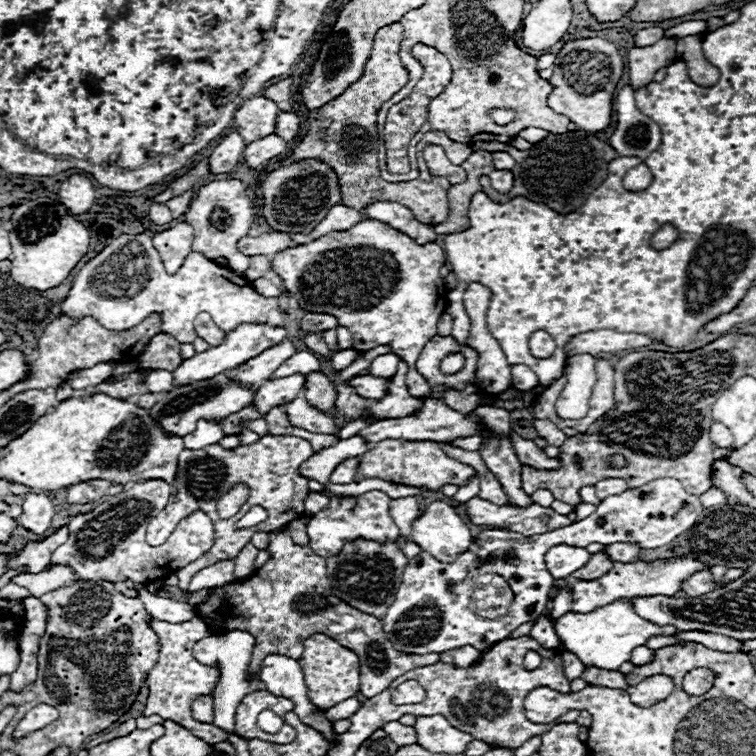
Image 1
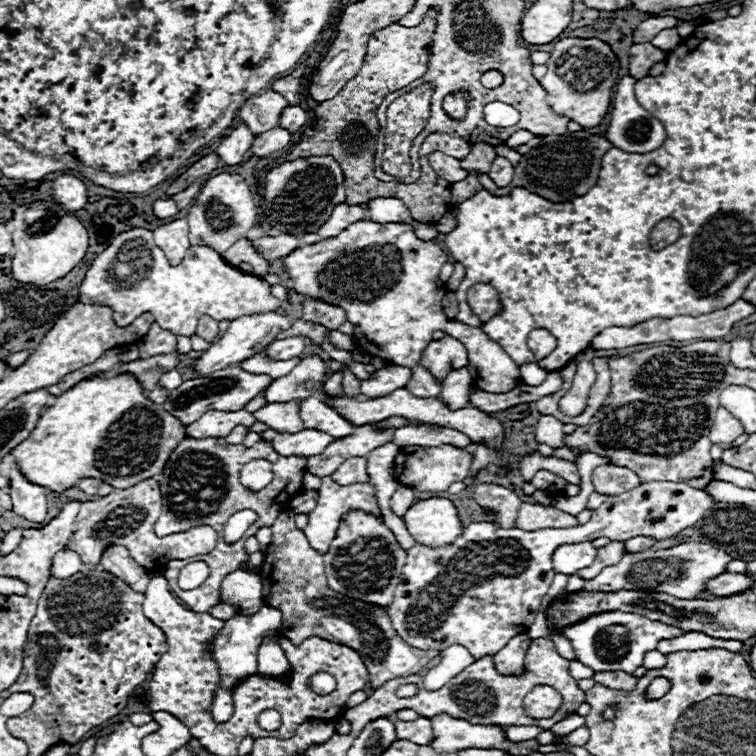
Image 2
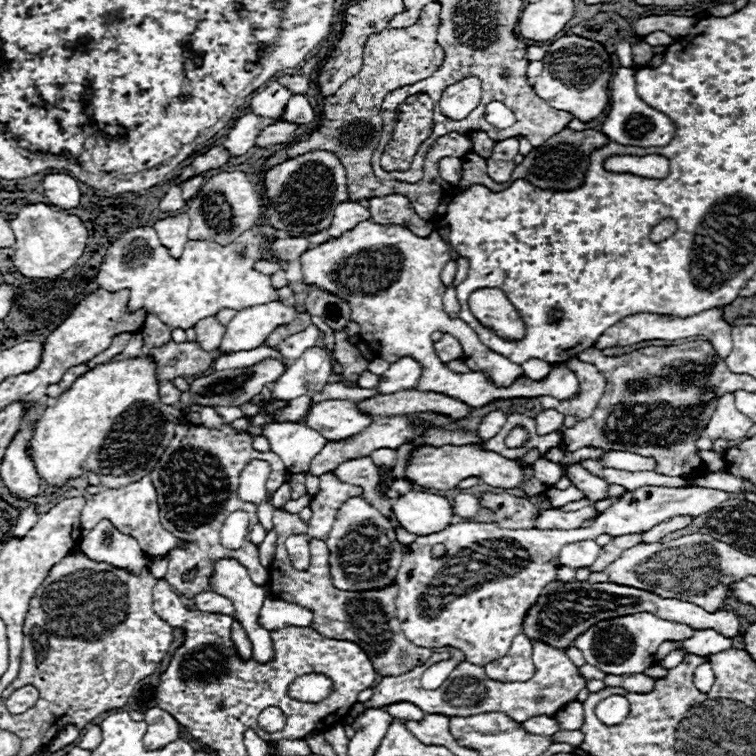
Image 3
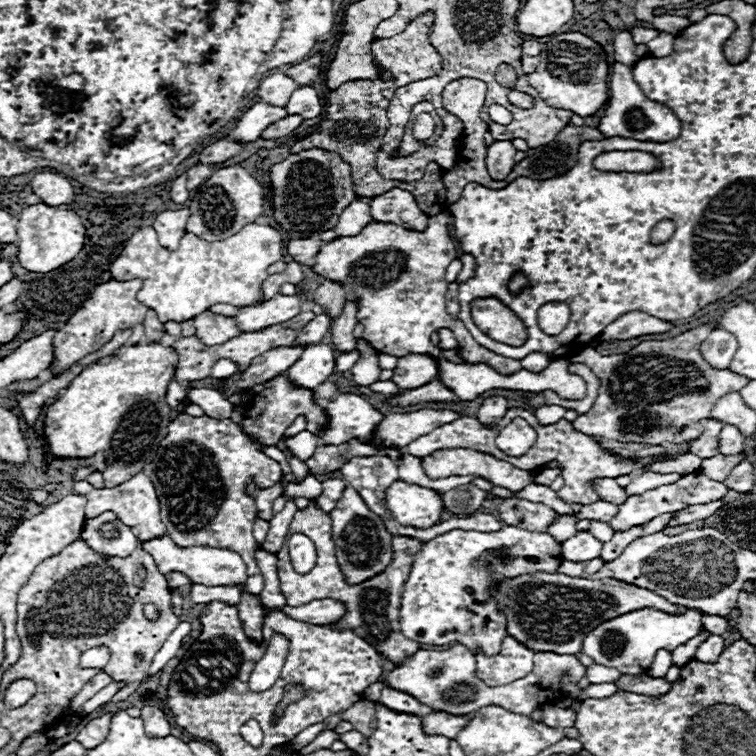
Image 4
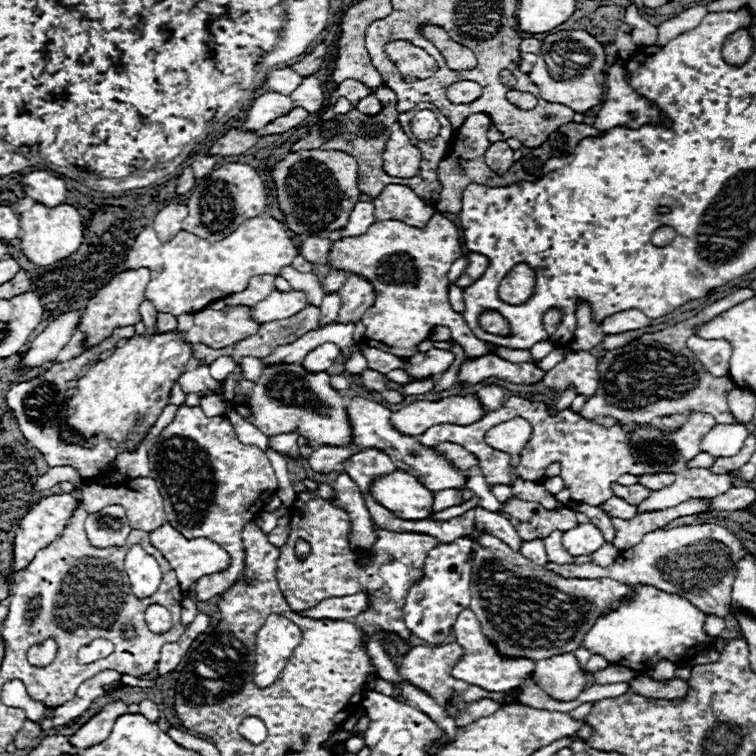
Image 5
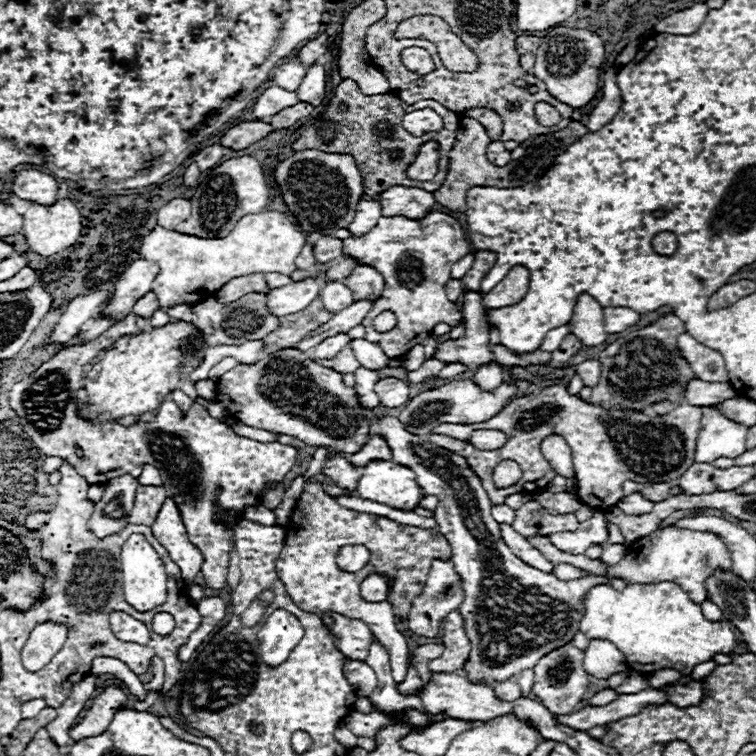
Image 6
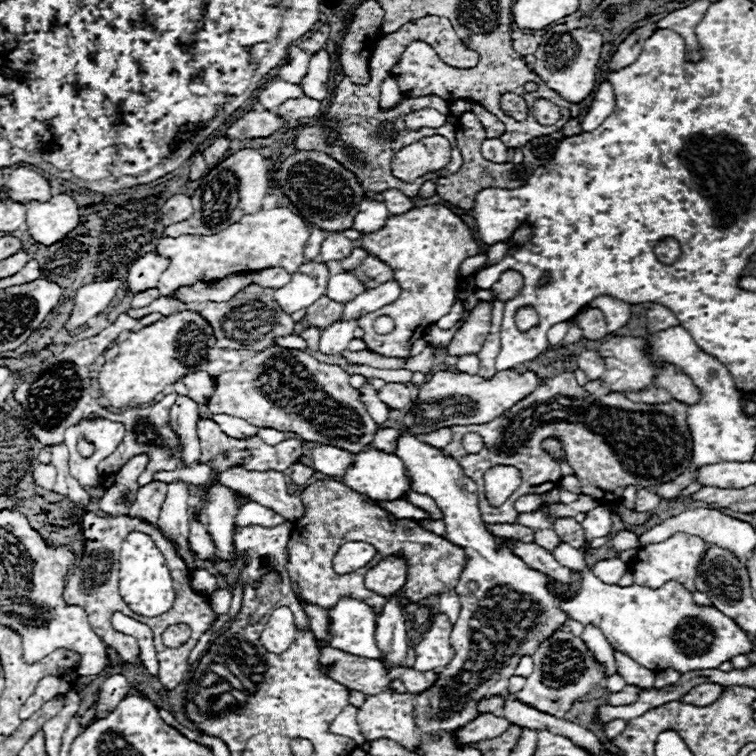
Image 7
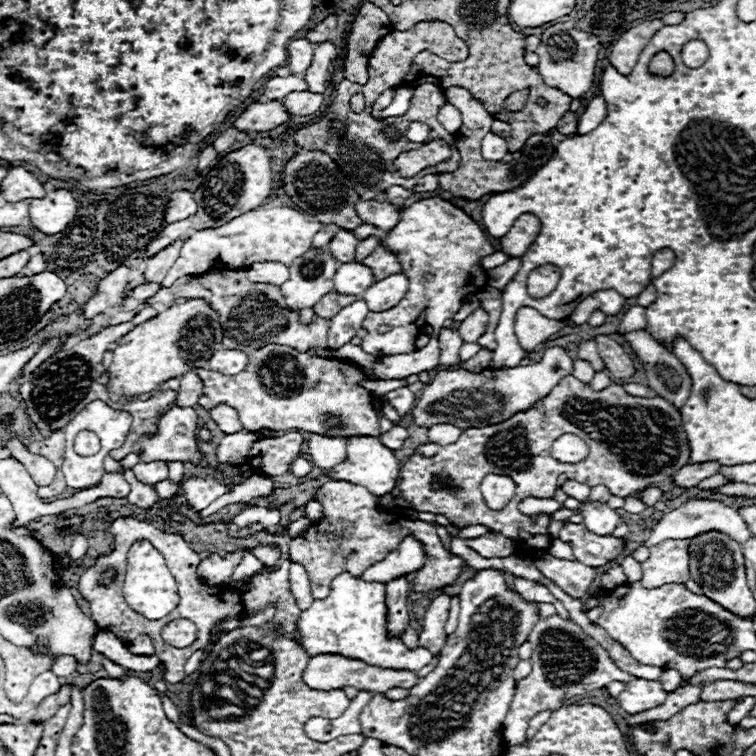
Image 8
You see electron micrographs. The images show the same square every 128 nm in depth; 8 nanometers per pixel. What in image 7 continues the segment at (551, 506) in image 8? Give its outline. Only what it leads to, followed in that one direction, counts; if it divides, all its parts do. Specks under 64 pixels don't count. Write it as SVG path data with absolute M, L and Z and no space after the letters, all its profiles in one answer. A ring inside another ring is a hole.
M536 494L520 496L520 498L514 502L516 512L532 512L532 510L536 510L536 508L540 508L540 506L544 506L544 504L542 504L540 496L536 496Z

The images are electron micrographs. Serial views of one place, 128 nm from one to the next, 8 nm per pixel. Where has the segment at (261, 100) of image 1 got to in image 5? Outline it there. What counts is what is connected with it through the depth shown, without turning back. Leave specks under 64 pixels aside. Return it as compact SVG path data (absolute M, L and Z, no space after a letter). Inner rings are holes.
M292 68L272 70L266 76L266 88L270 92L278 92L284 96L290 96L294 92L294 88L298 88L298 84L302 84L302 76L298 76Z

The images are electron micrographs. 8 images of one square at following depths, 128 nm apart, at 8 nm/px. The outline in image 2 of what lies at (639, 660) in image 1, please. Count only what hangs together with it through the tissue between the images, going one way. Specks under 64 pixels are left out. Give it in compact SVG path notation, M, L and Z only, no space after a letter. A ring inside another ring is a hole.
M650 650L650 652L644 654L644 664L642 664L642 666L648 668L648 670L650 670L650 668L660 668L660 666L664 666L664 662L666 662L664 658L666 658L666 656L660 654L658 650Z

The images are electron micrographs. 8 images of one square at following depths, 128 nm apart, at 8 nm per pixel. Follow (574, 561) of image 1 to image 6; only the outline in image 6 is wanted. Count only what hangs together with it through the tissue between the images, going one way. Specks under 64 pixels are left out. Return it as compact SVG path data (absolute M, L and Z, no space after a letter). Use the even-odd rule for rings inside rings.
M596 510L592 518L580 522L578 530L574 532L558 532L548 536L550 542L568 554L582 554L592 544L604 544L608 540L608 530L604 522L604 512Z

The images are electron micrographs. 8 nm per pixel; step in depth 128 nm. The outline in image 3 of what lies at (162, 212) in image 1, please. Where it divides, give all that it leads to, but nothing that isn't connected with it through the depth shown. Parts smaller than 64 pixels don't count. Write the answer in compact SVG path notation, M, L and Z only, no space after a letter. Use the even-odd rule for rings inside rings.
M172 184L170 190L164 194L164 198L160 200L158 208L160 208L162 212L176 212L176 210L180 210L182 206L186 206L186 202L182 200L182 192L180 192L180 190L182 190L182 188L180 188L178 184Z

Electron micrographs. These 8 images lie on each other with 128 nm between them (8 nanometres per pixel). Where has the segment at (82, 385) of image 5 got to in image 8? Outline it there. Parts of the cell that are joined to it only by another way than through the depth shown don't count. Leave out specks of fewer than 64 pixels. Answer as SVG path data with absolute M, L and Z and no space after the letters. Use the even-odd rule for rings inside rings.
M184 300L120 338L112 352L116 378L108 378L108 388L126 398L158 390L166 380L206 366L212 352L222 348L220 340L222 326L218 324L218 314L204 300Z

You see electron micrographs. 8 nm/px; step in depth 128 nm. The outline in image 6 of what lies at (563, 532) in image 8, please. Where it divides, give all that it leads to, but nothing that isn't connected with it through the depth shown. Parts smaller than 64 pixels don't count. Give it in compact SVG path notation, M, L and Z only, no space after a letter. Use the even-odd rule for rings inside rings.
M530 500L516 510L512 528L522 536L550 536L554 532L570 532L578 528L574 514L548 514L538 502Z

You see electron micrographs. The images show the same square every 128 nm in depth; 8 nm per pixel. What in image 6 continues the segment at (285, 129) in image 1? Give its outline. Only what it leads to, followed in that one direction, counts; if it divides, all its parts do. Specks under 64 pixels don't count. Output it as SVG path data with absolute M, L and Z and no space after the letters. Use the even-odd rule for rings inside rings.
M314 64L308 68L308 74L304 76L302 84L298 86L296 94L300 102L308 102L312 106L322 104L324 100L324 84L326 84L326 72L320 64Z

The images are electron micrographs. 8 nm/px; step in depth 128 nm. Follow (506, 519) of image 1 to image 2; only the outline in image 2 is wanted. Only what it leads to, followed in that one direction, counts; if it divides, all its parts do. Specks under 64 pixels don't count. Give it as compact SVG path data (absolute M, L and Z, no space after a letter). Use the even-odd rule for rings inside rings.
M522 504L518 510L518 518L514 522L516 528L534 531L542 528L570 528L578 524L578 520L570 514L564 514L552 506L542 504Z

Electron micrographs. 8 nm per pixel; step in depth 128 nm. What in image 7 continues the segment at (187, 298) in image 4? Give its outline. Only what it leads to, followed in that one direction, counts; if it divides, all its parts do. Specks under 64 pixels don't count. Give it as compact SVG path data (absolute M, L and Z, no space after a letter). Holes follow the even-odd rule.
M288 208L260 210L256 214L246 214L230 228L214 236L178 236L178 238L158 238L156 254L170 260L166 272L160 276L156 288L162 296L172 294L182 286L192 286L196 282L222 280L236 272L254 272L262 268L284 268L294 274L304 262L304 244L314 230L302 216L290 212Z

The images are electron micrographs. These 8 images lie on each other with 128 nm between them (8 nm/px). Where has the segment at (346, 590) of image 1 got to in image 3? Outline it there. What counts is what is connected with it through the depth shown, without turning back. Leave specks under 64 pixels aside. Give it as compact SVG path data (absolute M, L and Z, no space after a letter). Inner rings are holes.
M350 498L338 510L336 522L326 540L330 550L330 578L338 590L362 592L372 588L390 586L396 580L404 546L396 540L394 528L386 516L382 516L364 498Z

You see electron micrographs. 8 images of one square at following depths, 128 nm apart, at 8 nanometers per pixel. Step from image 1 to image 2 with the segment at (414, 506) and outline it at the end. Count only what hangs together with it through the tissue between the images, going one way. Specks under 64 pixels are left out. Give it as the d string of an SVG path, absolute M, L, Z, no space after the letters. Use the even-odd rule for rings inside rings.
M398 486L398 490L394 492L394 496L392 496L392 500L390 500L390 510L392 510L396 516L404 518L406 510L408 510L410 504L414 504L414 502L416 502L414 490L412 490L412 488L406 488L406 486Z

